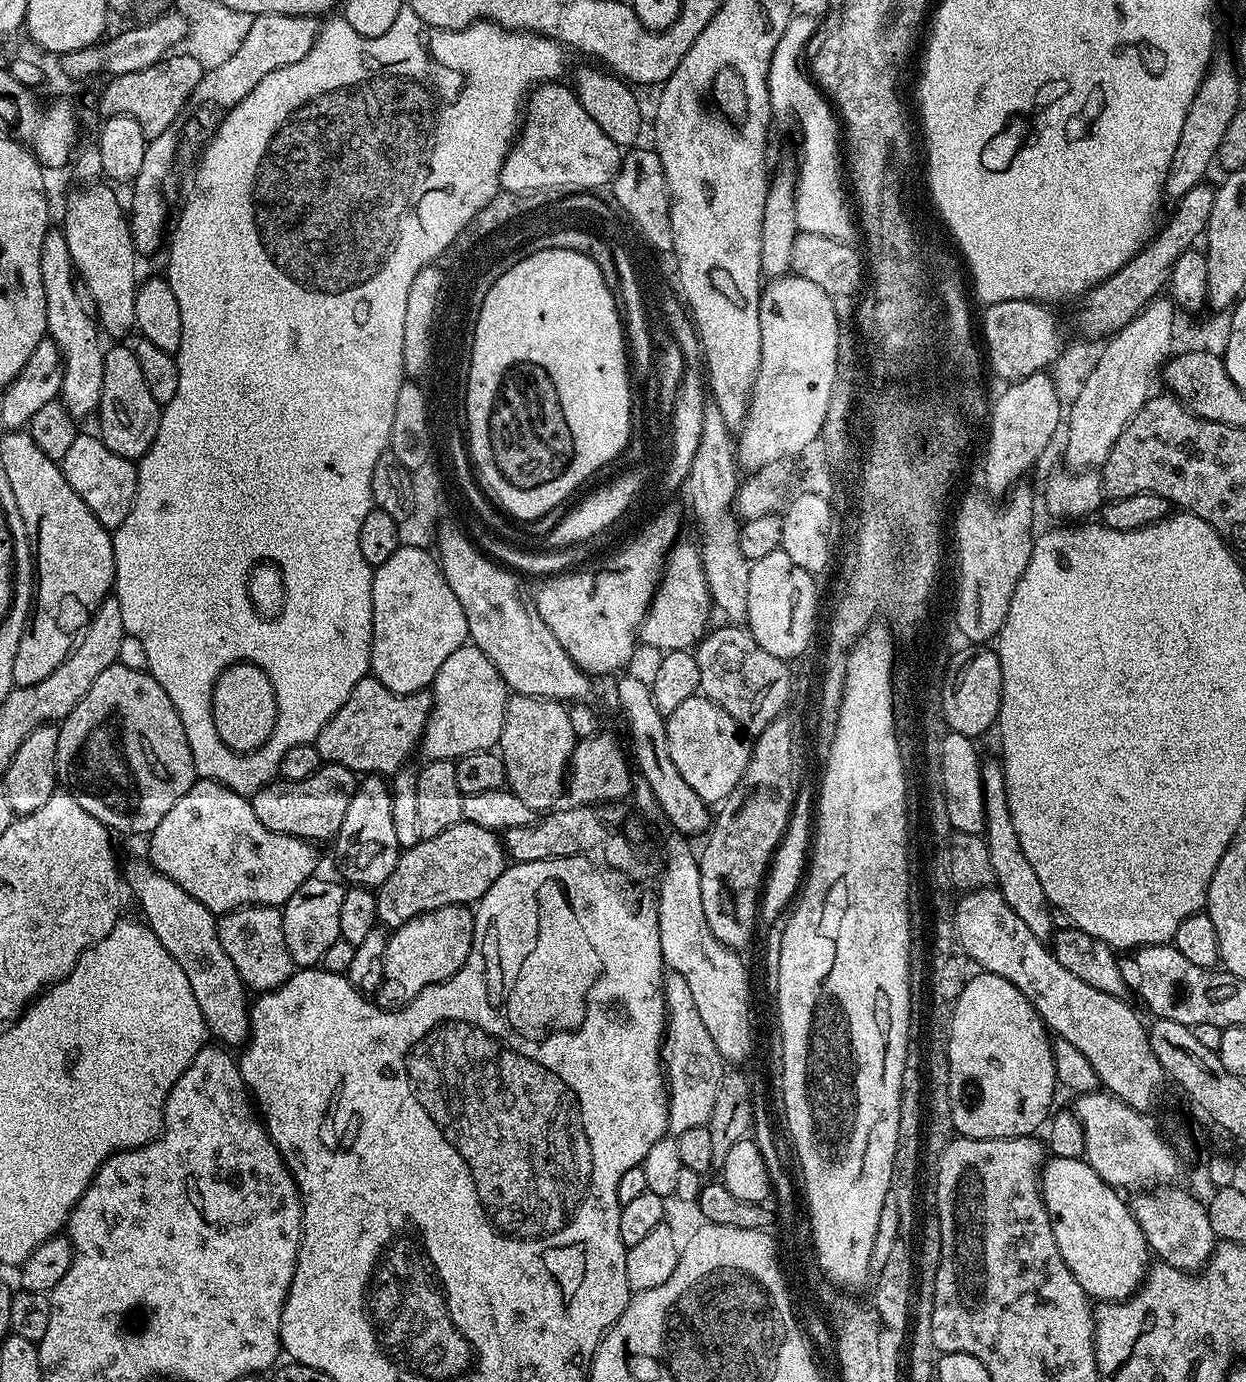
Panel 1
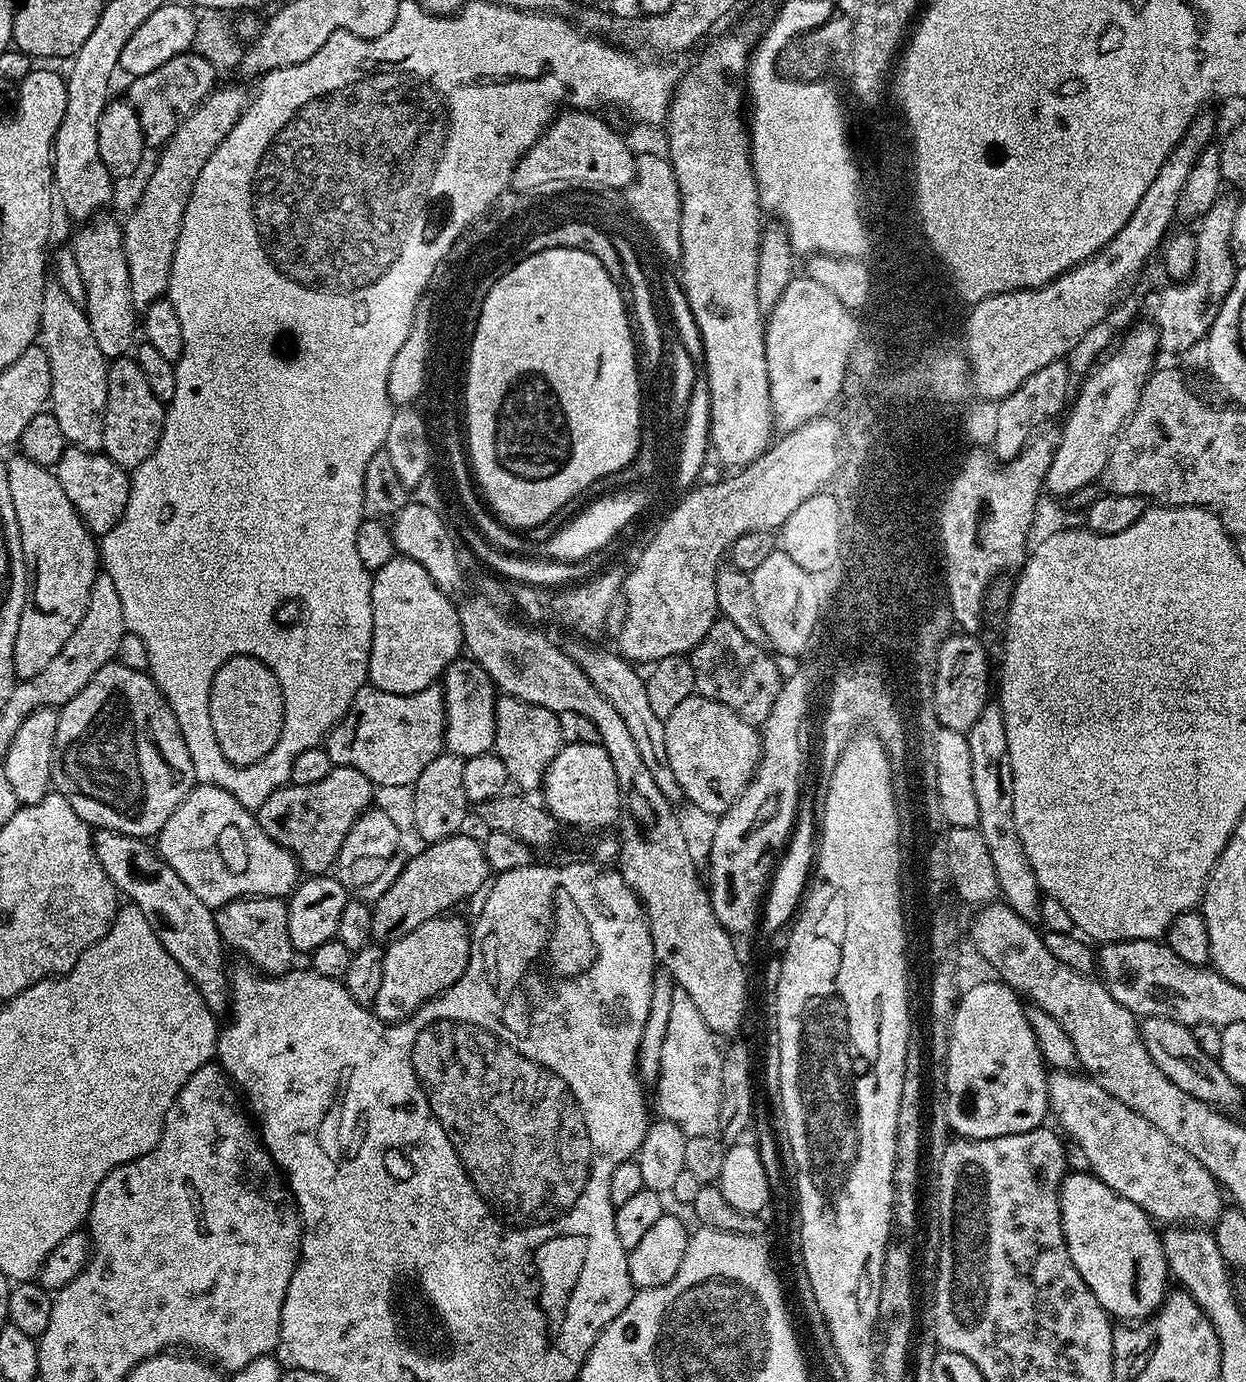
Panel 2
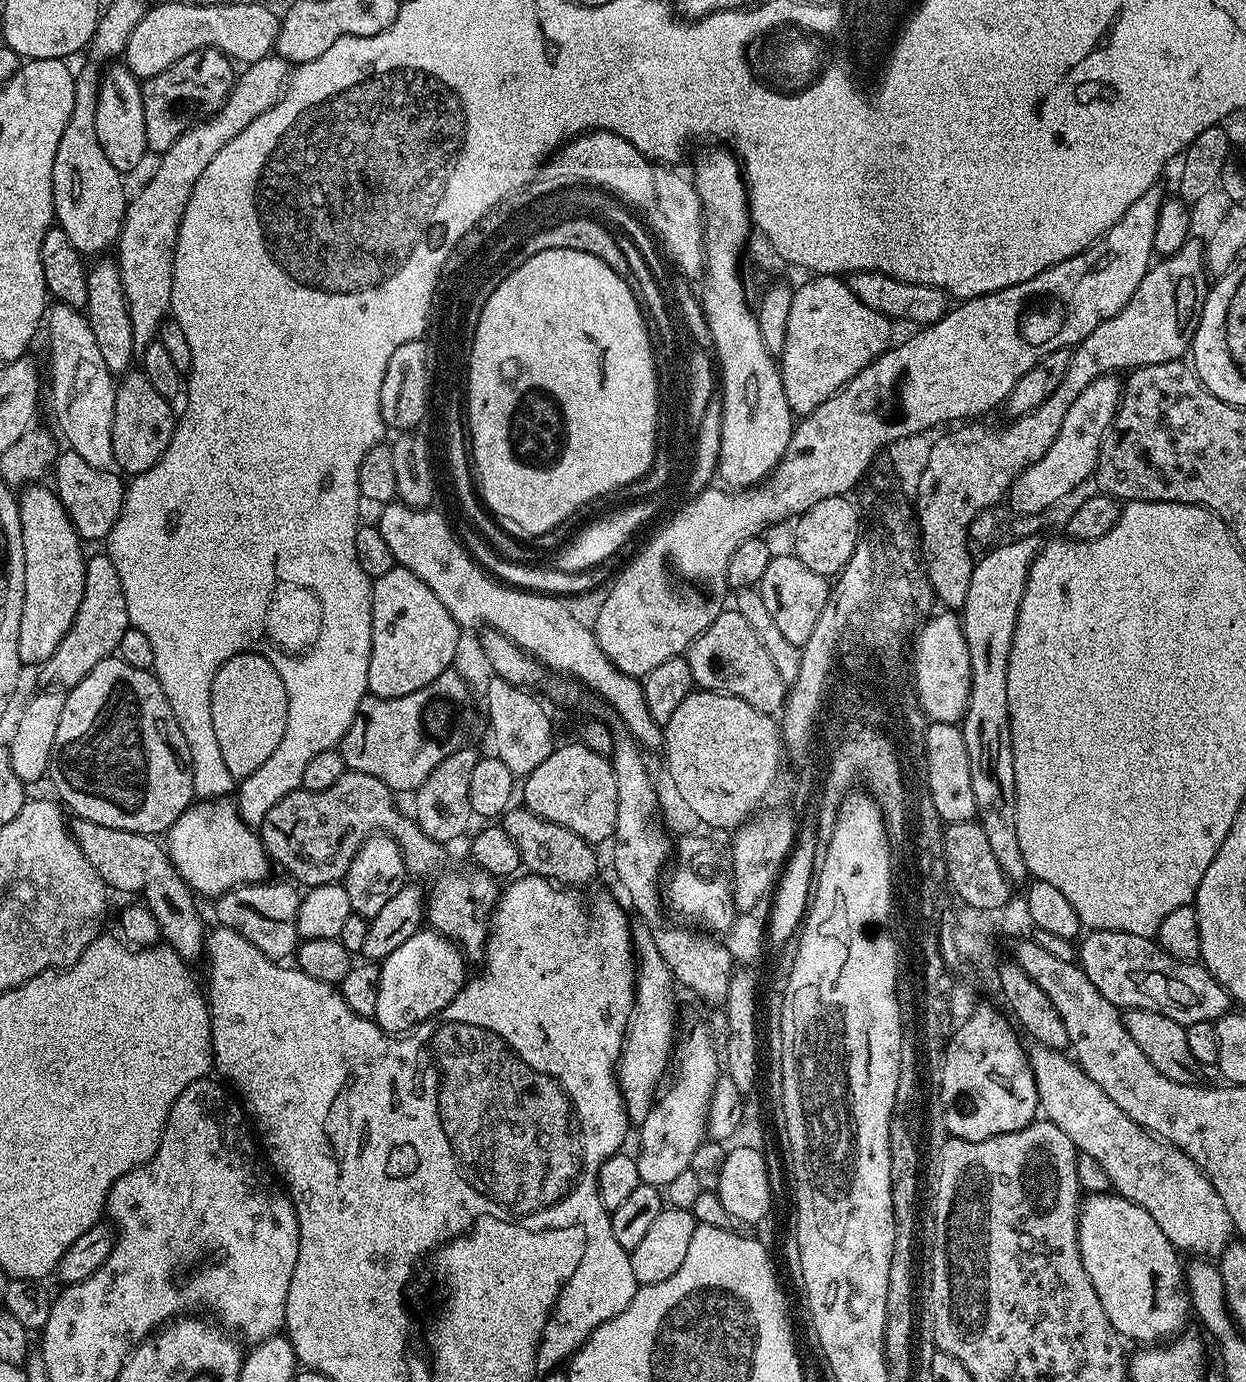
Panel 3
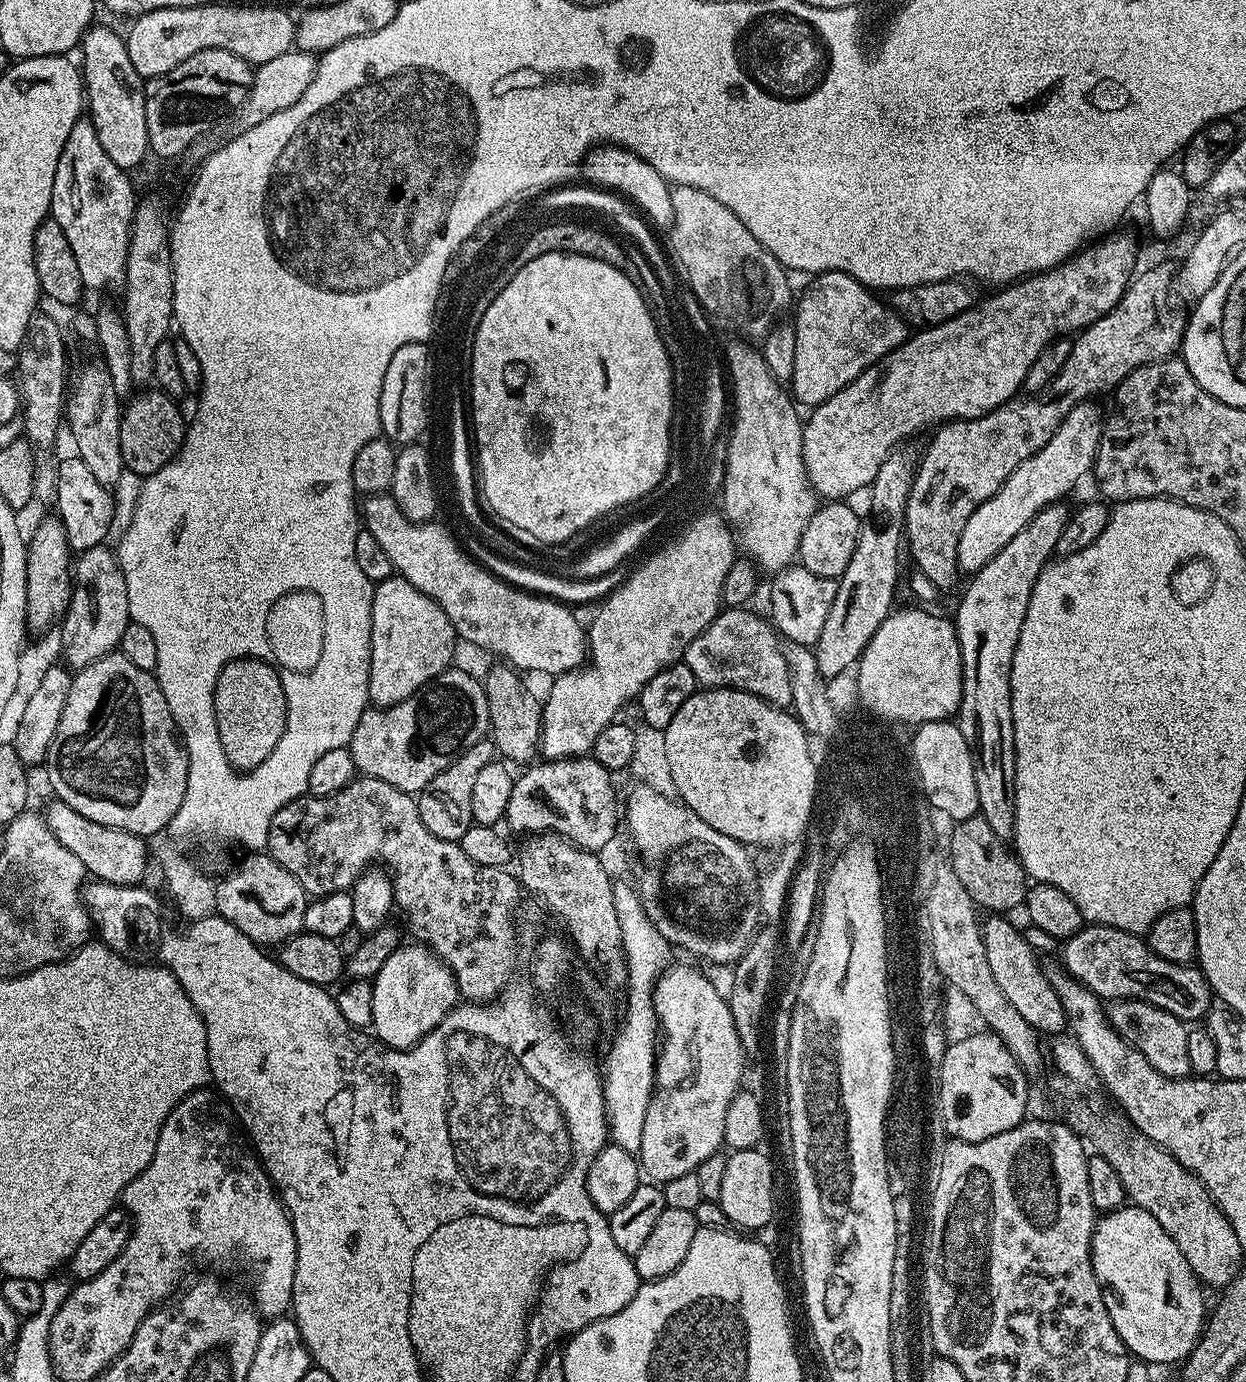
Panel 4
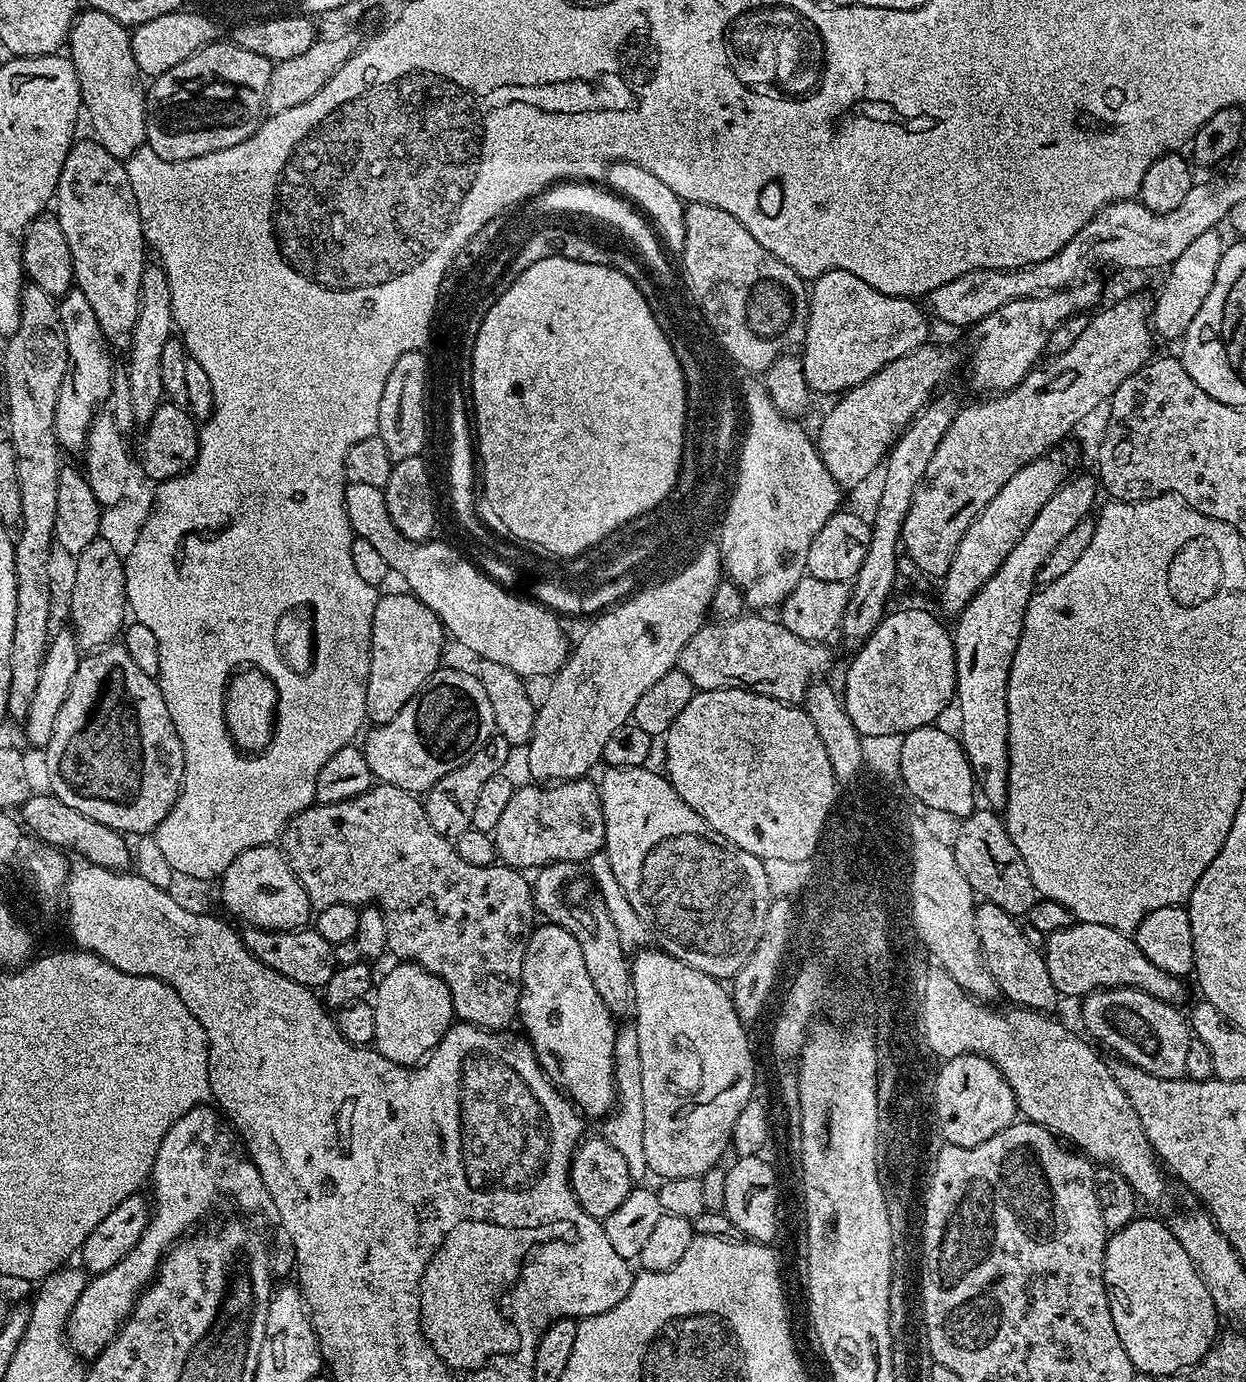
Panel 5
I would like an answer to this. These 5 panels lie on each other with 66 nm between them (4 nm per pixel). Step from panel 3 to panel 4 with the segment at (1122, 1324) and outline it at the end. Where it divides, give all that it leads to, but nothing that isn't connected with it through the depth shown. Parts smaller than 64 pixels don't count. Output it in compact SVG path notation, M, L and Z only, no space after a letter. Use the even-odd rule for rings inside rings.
M1123 1206L1116 1211L1103 1213L1092 1231L1092 1265L1100 1287L1104 1289L1106 1310L1113 1320L1114 1330L1128 1352L1137 1361L1149 1366L1179 1365L1185 1361L1205 1329L1205 1289L1182 1256L1182 1251L1178 1250L1178 1244L1158 1224L1158 1219L1135 1206Z

